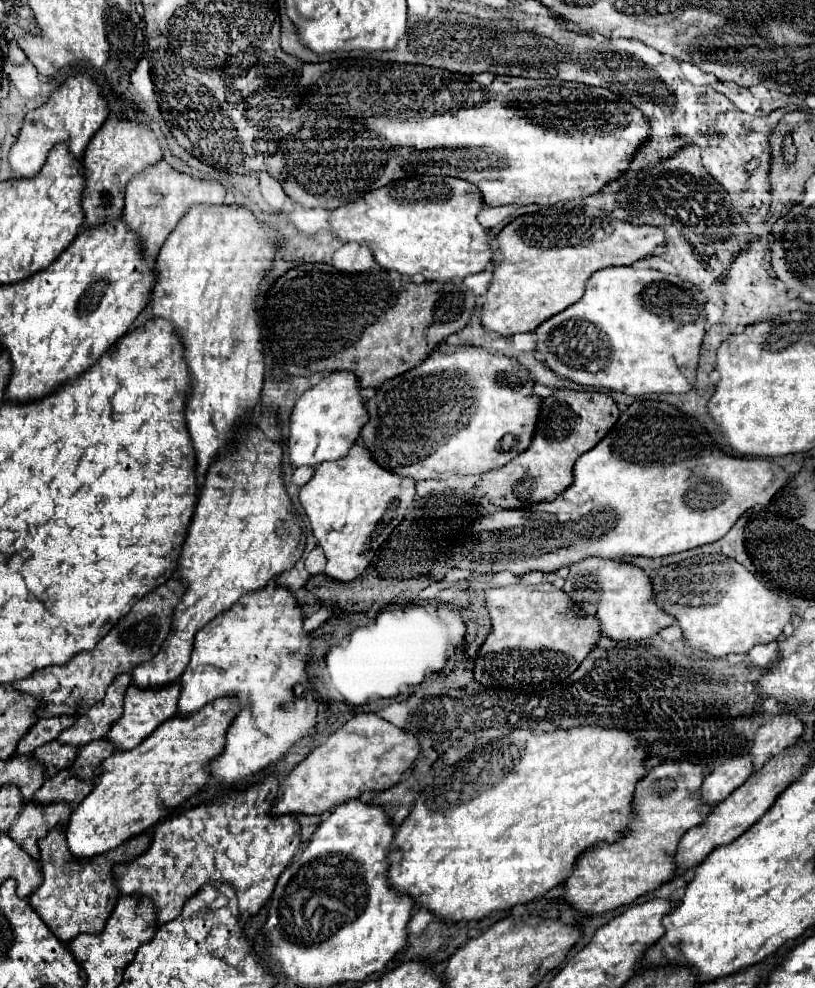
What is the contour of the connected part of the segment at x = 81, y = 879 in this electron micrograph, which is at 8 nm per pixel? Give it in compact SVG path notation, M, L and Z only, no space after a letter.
M55 827L39 841L41 849L41 869L43 869L43 883L41 887L29 897L31 907L39 913L45 925L55 933L57 939L69 943L81 933L99 933L103 931L113 907L119 899L119 889L115 885L115 865L133 857L139 857L143 851L149 849L153 835L141 833L129 843L119 845L103 855L95 855L93 859L75 859L67 849L67 837L63 827Z

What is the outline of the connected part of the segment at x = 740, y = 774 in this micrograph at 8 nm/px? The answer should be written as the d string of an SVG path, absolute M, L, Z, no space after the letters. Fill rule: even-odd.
M735 757L709 773L703 781L701 795L707 803L721 803L727 799L739 785L743 785L753 773L753 763L749 757Z

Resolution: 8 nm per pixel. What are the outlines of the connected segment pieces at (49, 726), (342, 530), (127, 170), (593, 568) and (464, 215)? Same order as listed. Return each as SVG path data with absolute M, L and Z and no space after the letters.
M49 717L49 719L39 719L31 731L19 741L17 753L21 755L29 755L33 753L37 747L41 747L47 741L53 741L59 737L61 731L65 731L65 727L71 727L75 723L75 717Z
M357 443L347 457L321 463L311 481L301 487L299 501L311 521L317 545L327 555L325 573L337 581L357 579L381 543L405 519L413 497L415 479L385 471L365 445Z
M111 115L103 123L103 127L91 137L83 155L83 165L87 171L87 189L83 197L87 225L95 227L103 221L117 219L123 213L125 187L131 175L137 175L139 171L143 171L143 167L149 167L151 163L157 163L161 157L161 145L149 125L127 119L123 115Z
M587 557L577 561L571 565L563 591L583 611L597 617L603 627L603 635L615 641L647 639L675 623L673 615L667 615L661 607L657 607L651 577L641 567L627 561L603 557Z
M423 175L399 179L393 185L369 191L355 203L335 209L329 225L343 243L355 241L371 247L375 261L383 269L409 277L419 273L427 281L445 283L485 271L495 257L489 243L489 229L477 221L481 209L483 195L477 185L475 195L469 195L465 179Z

